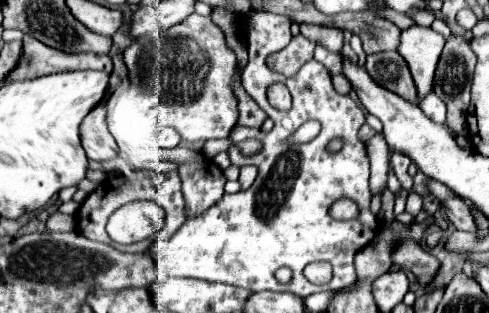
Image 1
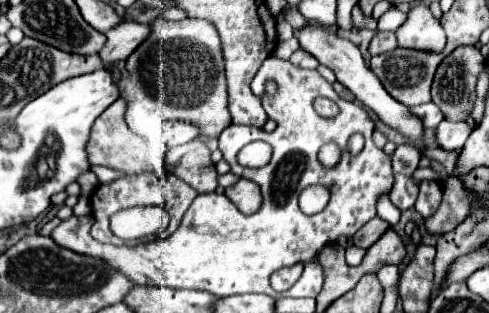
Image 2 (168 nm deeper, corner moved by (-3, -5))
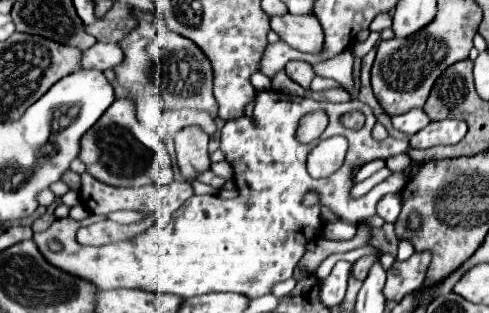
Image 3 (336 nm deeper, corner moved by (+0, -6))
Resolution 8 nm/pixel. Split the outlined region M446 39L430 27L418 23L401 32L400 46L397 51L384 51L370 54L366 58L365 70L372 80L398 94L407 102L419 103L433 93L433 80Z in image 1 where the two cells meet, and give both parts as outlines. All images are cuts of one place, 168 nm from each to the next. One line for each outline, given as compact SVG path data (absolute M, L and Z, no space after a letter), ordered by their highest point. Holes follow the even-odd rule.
M418 23L401 32L397 51L404 58L417 88L417 100L433 93L433 80L446 39L430 27Z
M398 51L370 54L366 58L365 70L372 80L398 94L407 102L416 103L417 88L404 58Z

